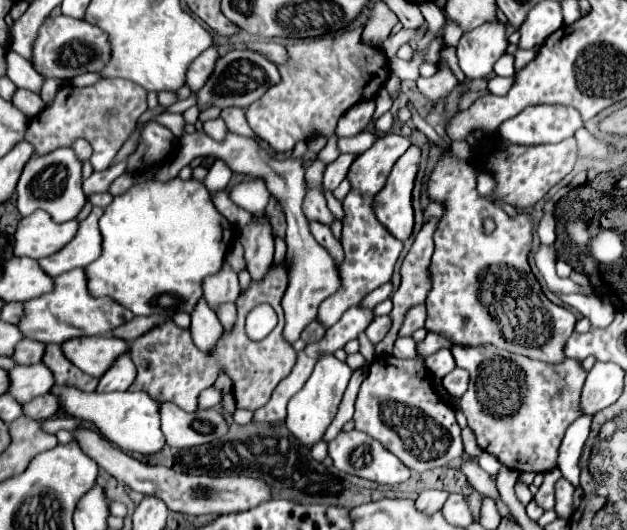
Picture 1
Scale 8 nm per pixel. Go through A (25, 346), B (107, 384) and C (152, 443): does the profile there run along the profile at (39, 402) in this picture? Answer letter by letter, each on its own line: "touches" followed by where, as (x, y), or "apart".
A: apart
B: apart
C: touches (55, 398)

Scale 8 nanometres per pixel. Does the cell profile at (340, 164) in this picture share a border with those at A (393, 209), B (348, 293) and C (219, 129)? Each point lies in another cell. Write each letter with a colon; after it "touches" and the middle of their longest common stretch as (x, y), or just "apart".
A: apart
B: touches (350, 165)
C: apart

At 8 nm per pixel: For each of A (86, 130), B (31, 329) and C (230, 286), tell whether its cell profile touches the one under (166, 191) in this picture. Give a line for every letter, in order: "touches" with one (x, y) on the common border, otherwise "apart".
A: apart
B: touches (105, 295)
C: touches (210, 275)

